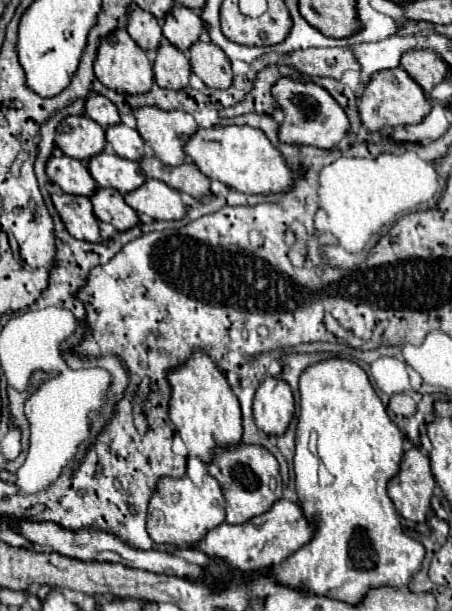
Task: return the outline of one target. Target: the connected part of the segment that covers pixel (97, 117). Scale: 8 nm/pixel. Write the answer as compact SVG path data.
M92 93L86 99L86 115L90 119L94 119L100 127L110 127L110 125L118 125L120 123L120 113L116 109L116 105L112 101L108 101L102 95Z

